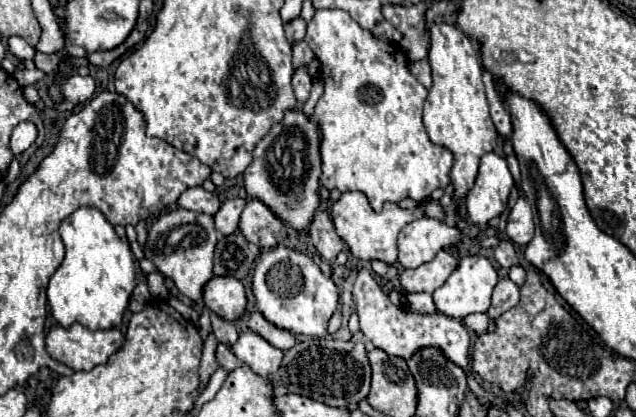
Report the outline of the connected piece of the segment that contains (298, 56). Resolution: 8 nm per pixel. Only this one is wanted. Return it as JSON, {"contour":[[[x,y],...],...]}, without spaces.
{"contour":[[[295,41],[291,51],[293,51],[293,65],[295,65],[295,69],[299,69],[303,65],[309,65],[309,61],[315,57],[311,47],[305,41]]]}

